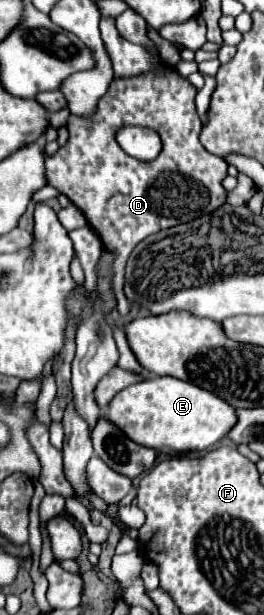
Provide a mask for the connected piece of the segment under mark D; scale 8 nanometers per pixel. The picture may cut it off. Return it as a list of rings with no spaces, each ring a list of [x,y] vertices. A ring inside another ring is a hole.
[[[156,49],[146,51],[156,59],[154,69],[140,77],[114,79],[92,117],[70,115],[66,125],[70,131],[68,143],[46,159],[48,185],[66,195],[96,231],[102,247],[116,253],[112,289],[116,289],[120,315],[126,315],[130,309],[122,291],[124,265],[130,251],[158,229],[188,223],[226,203],[222,179],[227,175],[228,164],[208,153],[198,141],[202,129],[194,105],[198,91],[174,67],[164,65]],[[124,125],[154,129],[162,139],[160,155],[146,163],[124,153],[116,143],[116,133]]]

